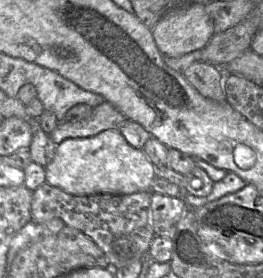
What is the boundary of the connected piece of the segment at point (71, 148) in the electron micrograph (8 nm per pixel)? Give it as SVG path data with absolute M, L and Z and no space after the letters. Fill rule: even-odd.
M118 130L93 137L70 138L58 144L53 160L45 167L46 183L74 196L129 195L151 192L156 168L143 149L132 147Z

